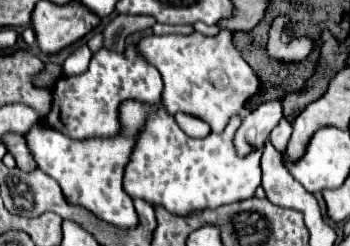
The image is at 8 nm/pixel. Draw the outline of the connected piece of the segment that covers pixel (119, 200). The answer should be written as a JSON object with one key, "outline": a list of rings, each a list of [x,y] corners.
{"outline":[[[123,101],[121,105],[121,133],[115,137],[91,137],[87,141],[71,141],[71,137],[63,137],[55,129],[47,129],[43,123],[35,123],[31,131],[25,133],[31,155],[39,169],[59,181],[69,203],[79,203],[81,207],[93,211],[99,219],[109,221],[115,227],[129,229],[137,225],[137,213],[133,207],[133,199],[123,189],[123,169],[131,157],[131,149],[135,149],[135,141],[141,129],[147,123],[147,117],[155,113],[157,105],[147,105],[141,101]]]}

